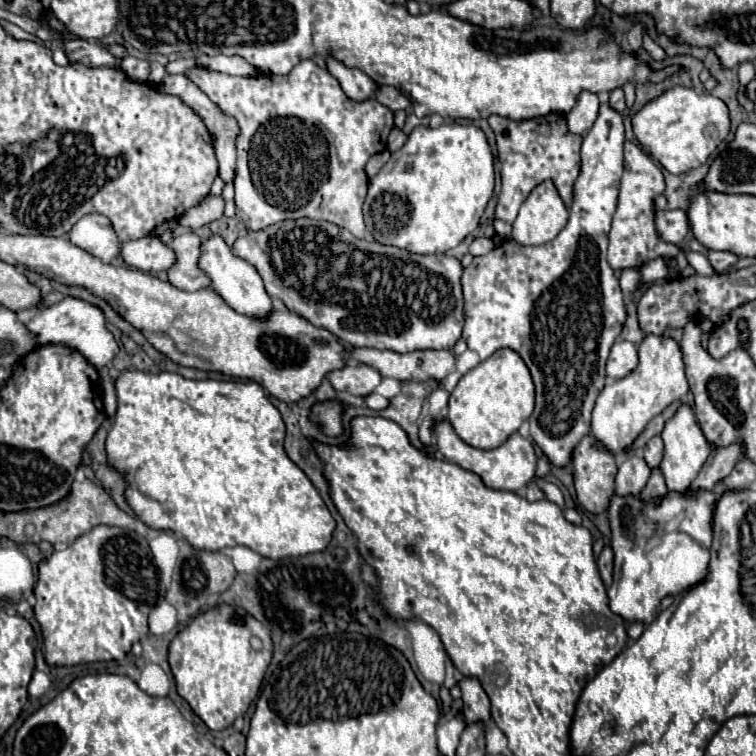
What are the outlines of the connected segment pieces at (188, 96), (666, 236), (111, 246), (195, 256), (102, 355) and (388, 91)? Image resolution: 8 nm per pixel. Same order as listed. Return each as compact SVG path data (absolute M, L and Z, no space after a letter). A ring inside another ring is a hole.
M165 75L163 81L161 81L161 91L163 93L169 93L169 95L179 95L207 125L213 141L215 141L215 153L217 153L217 159L219 159L219 177L229 183L233 181L235 177L235 141L237 141L237 135L239 135L239 125L233 117L227 117L191 79L187 79L185 75Z
M656 210L655 227L657 227L657 233L663 241L673 243L673 245L681 245L683 237L687 235L687 229L689 229L687 211Z
M91 213L79 219L73 225L69 239L75 247L91 253L93 257L99 257L103 263L111 263L121 257L121 245L115 237L111 221L107 221L107 217L99 213Z
M185 233L171 239L171 247L177 255L177 263L167 271L169 283L183 291L199 291L211 287L211 279L199 269L199 249L203 239L195 233Z
M65 297L63 301L41 309L27 323L27 327L29 327L31 333L37 335L41 345L59 343L59 345L67 345L71 349L77 349L95 369L101 369L103 365L111 363L113 357L119 351L119 345L117 345L115 337L105 327L103 311L97 305L91 305L91 303L87 303L83 299L77 299L77 297Z
M377 85L377 91L375 91L375 99L385 105L387 109L393 109L393 111L399 111L399 109L409 109L411 103L409 99L395 87L389 87L389 85Z

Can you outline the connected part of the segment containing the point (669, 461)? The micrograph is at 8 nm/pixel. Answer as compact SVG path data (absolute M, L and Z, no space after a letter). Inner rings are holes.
M681 403L681 407L675 411L675 415L665 421L665 429L661 431L661 439L665 443L661 471L665 475L667 489L669 491L685 491L693 483L693 479L697 477L699 469L703 467L703 463L707 461L707 457L711 453L711 445L705 439L699 423L695 419L695 413L687 403Z

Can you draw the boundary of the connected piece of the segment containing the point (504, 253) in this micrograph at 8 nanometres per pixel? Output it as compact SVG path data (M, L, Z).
M607 103L599 109L599 117L595 121L595 125L591 127L591 131L583 137L583 145L581 145L581 171L579 171L579 177L573 185L573 203L571 203L571 209L569 209L569 223L565 225L565 229L553 239L553 241L547 241L543 245L537 245L537 247L525 247L525 245L519 245L517 241L513 239L505 239L501 241L493 251L489 251L487 255L483 257L473 257L471 265L463 271L463 277L461 277L461 285L463 285L463 299L465 299L465 305L463 305L463 315L465 315L465 325L463 325L463 339L467 343L467 347L471 351L475 351L481 359L487 359L493 351L501 349L501 347L511 347L515 349L523 361L527 363L531 375L533 375L533 383L535 383L535 389L537 389L537 399L535 399L535 411L531 413L529 417L529 423L531 423L531 437L533 441L541 447L541 451L545 453L545 457L549 459L551 465L555 467L569 467L571 465L571 455L573 455L573 449L577 447L577 443L591 433L591 411L593 411L593 405L595 405L595 399L597 395L601 393L601 389L605 387L605 361L609 357L609 349L611 345L615 343L615 339L619 337L621 329L623 329L623 323L625 323L625 305L623 305L623 293L619 289L619 281L615 277L615 271L611 269L611 265L607 263L607 231L611 227L611 217L615 213L615 207L617 207L617 197L619 197L619 179L621 179L621 173L623 173L623 143L625 143L625 133L623 133L623 119L621 119L621 113L613 111Z

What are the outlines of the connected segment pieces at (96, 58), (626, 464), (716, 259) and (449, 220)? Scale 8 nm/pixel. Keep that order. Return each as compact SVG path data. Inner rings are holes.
M63 39L63 43L65 43L65 51L67 51L71 63L83 63L87 67L119 67L121 65L121 59L107 53L95 41Z
M641 453L629 455L625 459L621 459L619 463L619 471L617 471L617 479L615 479L615 493L617 495L637 495L641 493L641 489L645 487L647 479L649 479L649 465L643 461Z
M709 251L709 263L713 265L715 271L725 271L727 267L735 265L737 263L737 255L731 253L731 251Z
M443 123L439 127L419 125L411 131L407 143L395 151L383 169L369 181L369 193L363 205L365 225L375 241L383 245L407 249L417 255L445 253L457 247L479 227L479 219L493 195L493 183L493 153L485 133L479 127L461 123Z

